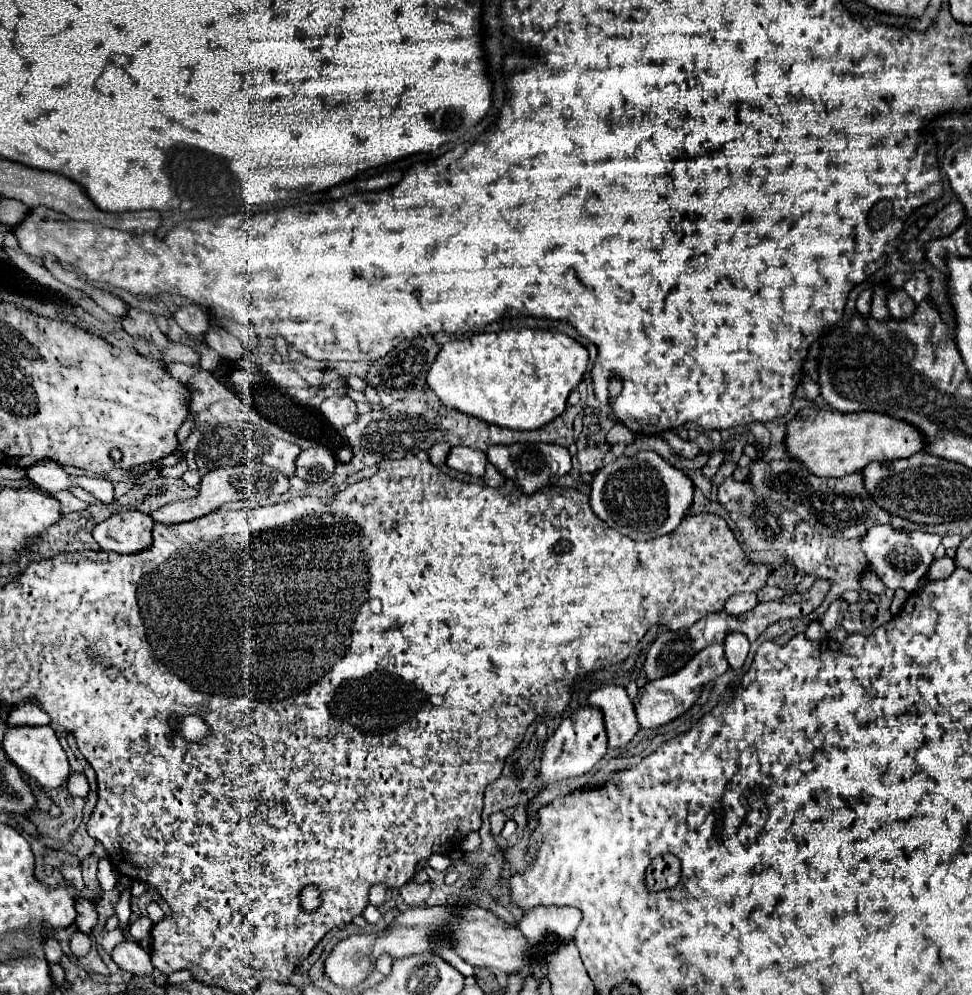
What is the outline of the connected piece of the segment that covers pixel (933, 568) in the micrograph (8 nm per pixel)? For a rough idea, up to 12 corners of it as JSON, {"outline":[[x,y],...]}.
{"outline":[[950,557],[936,559],[930,565],[928,579],[946,579],[956,569]]}

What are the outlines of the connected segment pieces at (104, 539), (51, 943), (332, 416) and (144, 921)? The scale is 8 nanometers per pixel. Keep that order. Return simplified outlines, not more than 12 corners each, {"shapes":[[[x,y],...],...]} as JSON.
{"shapes":[[[120,511],[98,523],[102,551],[150,547],[150,515]],[[48,937],[44,943],[46,959],[60,963],[62,947],[56,939]],[[332,395],[320,405],[334,429],[356,421],[356,403]],[[146,915],[130,925],[134,939],[142,941],[144,935],[152,929],[152,921]]]}

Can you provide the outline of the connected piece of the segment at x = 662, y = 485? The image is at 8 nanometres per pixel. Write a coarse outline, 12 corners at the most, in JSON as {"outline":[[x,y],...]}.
{"outline":[[656,451],[602,467],[592,511],[630,539],[674,531],[694,485]]}

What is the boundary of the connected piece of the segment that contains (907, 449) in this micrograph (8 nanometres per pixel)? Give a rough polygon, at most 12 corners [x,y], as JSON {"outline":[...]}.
{"outline":[[804,407],[786,453],[812,475],[922,453],[922,433],[880,413]]}

